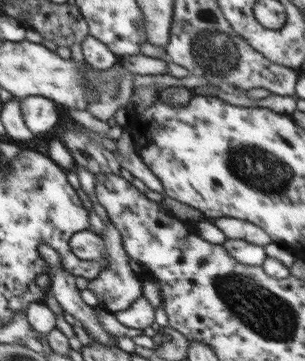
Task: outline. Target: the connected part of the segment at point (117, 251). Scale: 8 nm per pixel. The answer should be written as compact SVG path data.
M105 223L105 225L107 230L105 229L102 235L97 235L90 229L85 230L80 233L79 237L71 239L69 245L71 252L81 260L93 262L107 258L107 267L99 272L98 277L89 281L87 289L95 294L100 307L114 314L131 307L139 297L143 297L143 283L138 274L133 272L129 266L130 258L125 252L119 230L112 223Z

